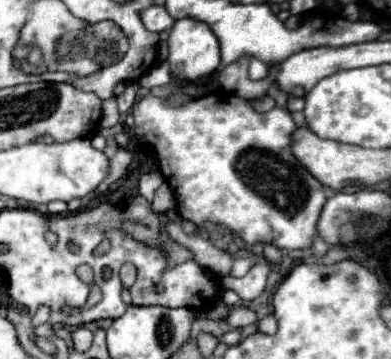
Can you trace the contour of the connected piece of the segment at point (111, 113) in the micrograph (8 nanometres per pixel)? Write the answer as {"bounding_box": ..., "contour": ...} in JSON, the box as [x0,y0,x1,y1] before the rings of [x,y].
{"bounding_box":[100,97,120,129],"contour":[[[110,97],[102,103],[102,117],[100,117],[100,127],[102,129],[108,129],[108,127],[114,127],[120,119],[120,113],[118,113],[118,107],[116,107],[116,97]]]}

